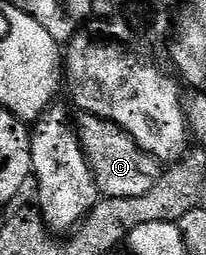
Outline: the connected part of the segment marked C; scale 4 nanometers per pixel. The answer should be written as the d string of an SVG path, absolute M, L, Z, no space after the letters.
M88 111L76 114L73 126L83 146L83 152L87 154L87 160L91 162L91 168L95 171L95 180L100 196L104 199L113 197L141 197L141 193L149 193L153 185L157 185L161 174L161 164L125 129L121 129L113 121L105 121L105 117L97 117Z

